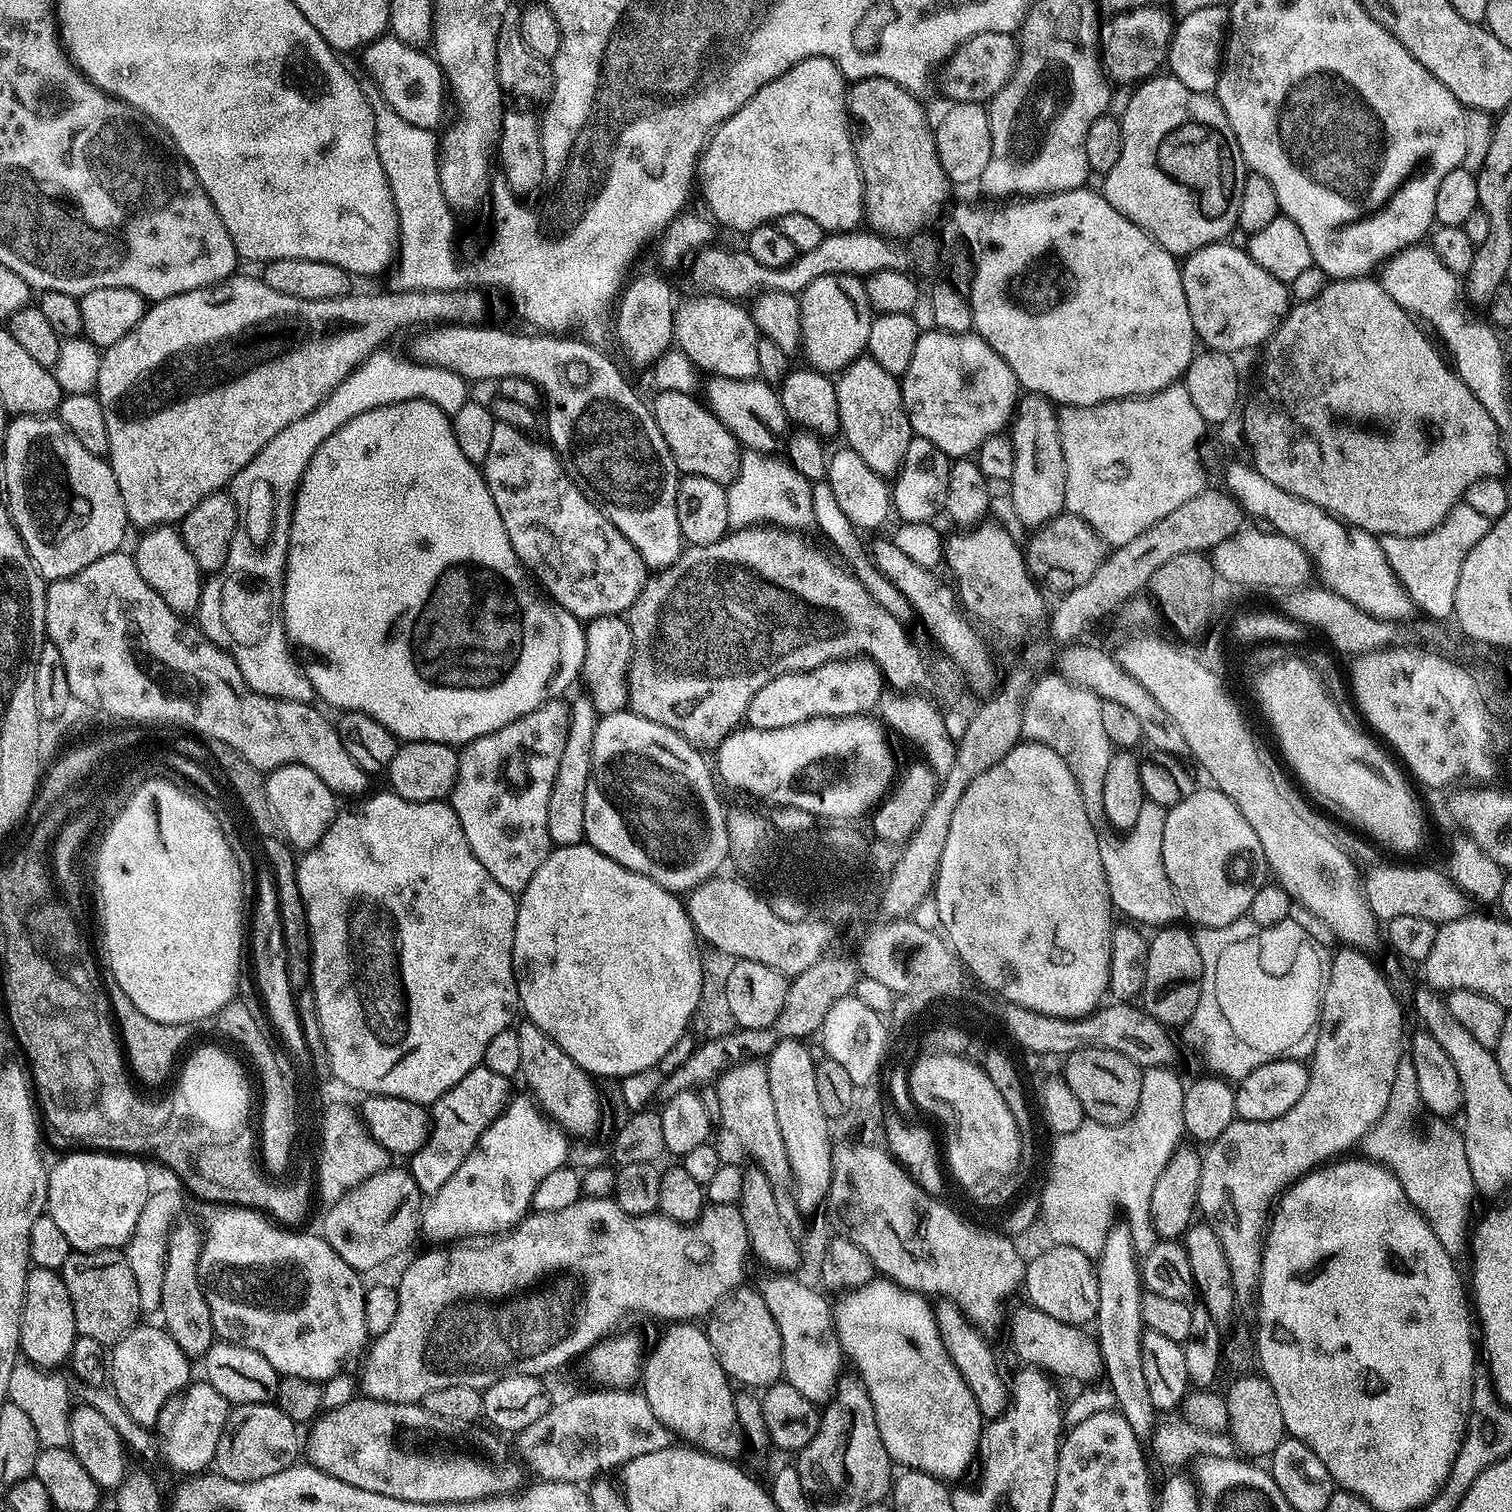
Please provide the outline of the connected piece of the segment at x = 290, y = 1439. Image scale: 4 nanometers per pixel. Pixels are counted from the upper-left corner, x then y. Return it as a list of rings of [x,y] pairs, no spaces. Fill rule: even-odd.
[[[275,1403],[237,1404],[229,1411],[222,1438],[218,1438],[215,1471],[234,1482],[254,1482],[291,1468],[302,1452],[302,1436],[296,1432],[297,1424]]]

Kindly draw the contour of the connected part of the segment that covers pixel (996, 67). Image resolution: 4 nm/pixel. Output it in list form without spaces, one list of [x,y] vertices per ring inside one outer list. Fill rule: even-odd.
[[[983,32],[974,34],[964,44],[959,44],[946,60],[943,61],[940,72],[940,92],[945,101],[961,104],[974,102],[984,104],[998,94],[1012,76],[1016,68],[1018,44],[1009,33]]]

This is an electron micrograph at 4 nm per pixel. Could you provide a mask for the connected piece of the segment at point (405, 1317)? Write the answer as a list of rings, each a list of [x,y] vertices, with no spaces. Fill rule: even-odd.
[[[581,1198],[574,1206],[557,1212],[532,1212],[524,1217],[515,1228],[503,1233],[491,1242],[484,1242],[481,1248],[460,1248],[464,1246],[438,1246],[434,1252],[424,1252],[417,1260],[412,1260],[400,1276],[400,1284],[395,1285],[398,1294],[398,1315],[386,1334],[375,1337],[367,1349],[368,1361],[364,1364],[364,1377],[358,1384],[363,1395],[369,1400],[385,1400],[388,1404],[418,1404],[434,1390],[446,1390],[446,1386],[470,1386],[481,1390],[488,1388],[507,1376],[547,1377],[547,1372],[571,1362],[575,1356],[583,1357],[588,1349],[605,1339],[612,1331],[620,1316],[627,1312],[645,1312],[648,1316],[657,1316],[663,1322],[688,1322],[693,1318],[707,1317],[717,1303],[731,1296],[745,1283],[744,1267],[750,1261],[746,1222],[739,1207],[735,1204],[708,1204],[700,1216],[691,1224],[679,1224],[668,1216],[659,1214],[635,1216],[627,1213],[612,1198],[593,1200]]]

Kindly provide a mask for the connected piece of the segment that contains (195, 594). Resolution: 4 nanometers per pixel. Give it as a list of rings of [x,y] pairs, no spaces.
[[[161,526],[145,531],[141,536],[144,537],[134,549],[138,574],[146,578],[146,582],[160,595],[162,602],[170,606],[170,610],[174,610],[179,616],[191,617],[191,612],[193,615],[199,609],[204,584],[198,562],[194,562],[194,556],[190,554],[190,550],[186,550],[179,531],[172,526]]]

